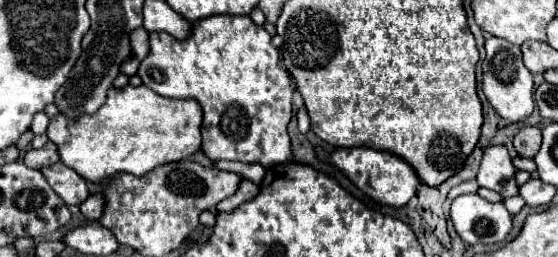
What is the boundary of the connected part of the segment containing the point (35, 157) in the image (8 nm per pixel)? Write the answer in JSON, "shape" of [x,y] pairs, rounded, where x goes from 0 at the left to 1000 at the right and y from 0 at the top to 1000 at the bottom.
{"shape":[[[81,568],[73,584],[52,584],[45,599],[45,638],[56,654],[77,654],[77,646],[91,646],[99,630],[106,630],[109,615],[102,615],[102,568]]]}

